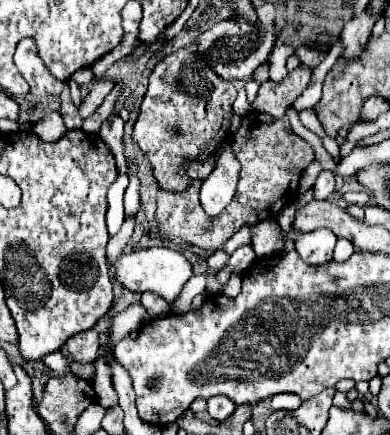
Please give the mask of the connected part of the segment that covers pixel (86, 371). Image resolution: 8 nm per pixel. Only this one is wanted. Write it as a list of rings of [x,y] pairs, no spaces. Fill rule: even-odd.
[[[73,362],[71,364],[71,372],[75,372],[77,376],[87,380],[87,378],[91,378],[95,374],[95,366],[93,364],[83,364],[83,362]]]

